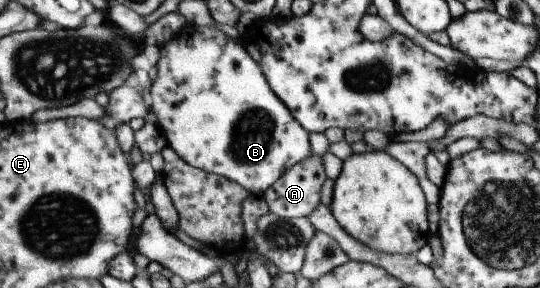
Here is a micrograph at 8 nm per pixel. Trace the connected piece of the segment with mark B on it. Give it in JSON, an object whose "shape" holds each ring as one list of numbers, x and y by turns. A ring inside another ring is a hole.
{"shape":[[188,23,173,40,170,40,163,46,161,50,161,60,159,60,157,66,157,76,151,84,148,93,152,110,159,120,159,125,162,127,167,137,168,144,171,145,171,148,175,149,175,152,179,154,184,161,187,161,189,164,201,170,230,178,241,184,245,190,250,190,253,195,263,196,283,174,287,174,289,170,291,170,292,166,298,165,299,162,306,161,307,158,311,158,311,156,313,156,313,148,310,142,311,132,294,117,294,114,291,112,290,107,286,105,286,102,283,102,282,98,279,98,279,95,275,94,275,91,271,88,262,70,262,66,251,56,247,47,248,38,230,38,225,32,222,32,217,25,199,26,196,23]]}

